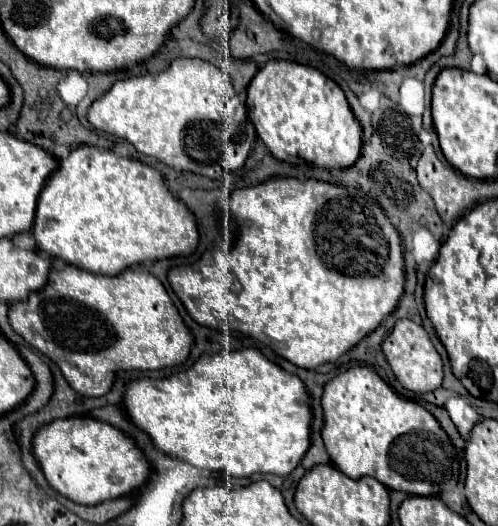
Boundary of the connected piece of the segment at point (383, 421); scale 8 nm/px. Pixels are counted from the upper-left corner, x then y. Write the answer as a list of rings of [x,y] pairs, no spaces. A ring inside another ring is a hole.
[[[354,366],[338,376],[334,376],[322,394],[324,408],[324,428],[322,440],[332,458],[332,464],[346,476],[358,480],[362,476],[372,476],[380,480],[390,490],[400,490],[412,496],[432,496],[444,490],[452,490],[460,480],[460,456],[450,442],[448,434],[442,430],[438,420],[418,402],[400,398],[372,368]]]

